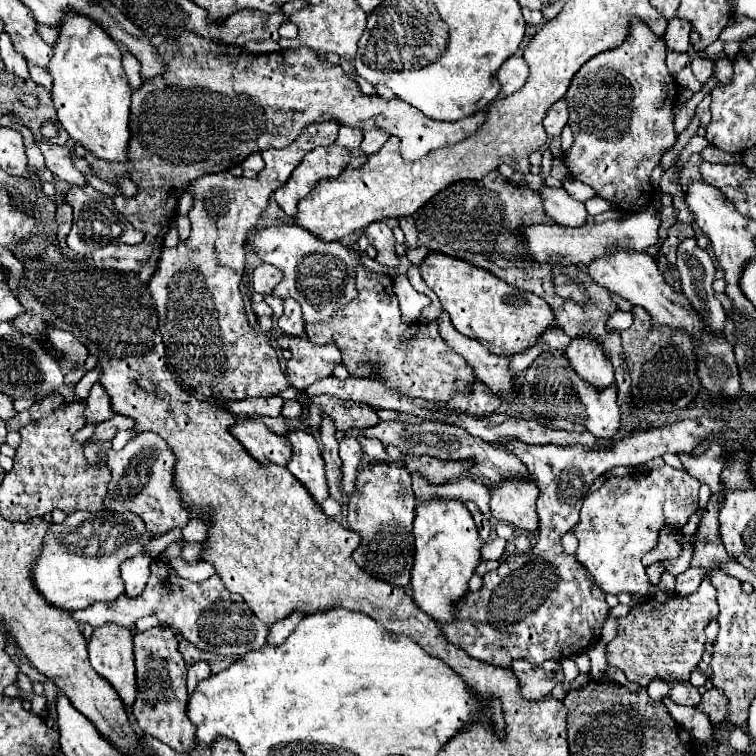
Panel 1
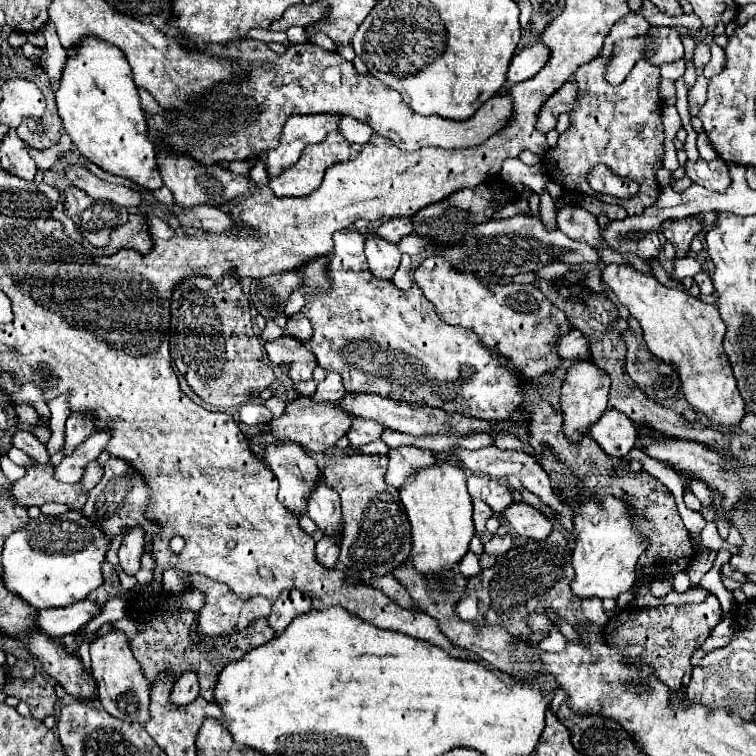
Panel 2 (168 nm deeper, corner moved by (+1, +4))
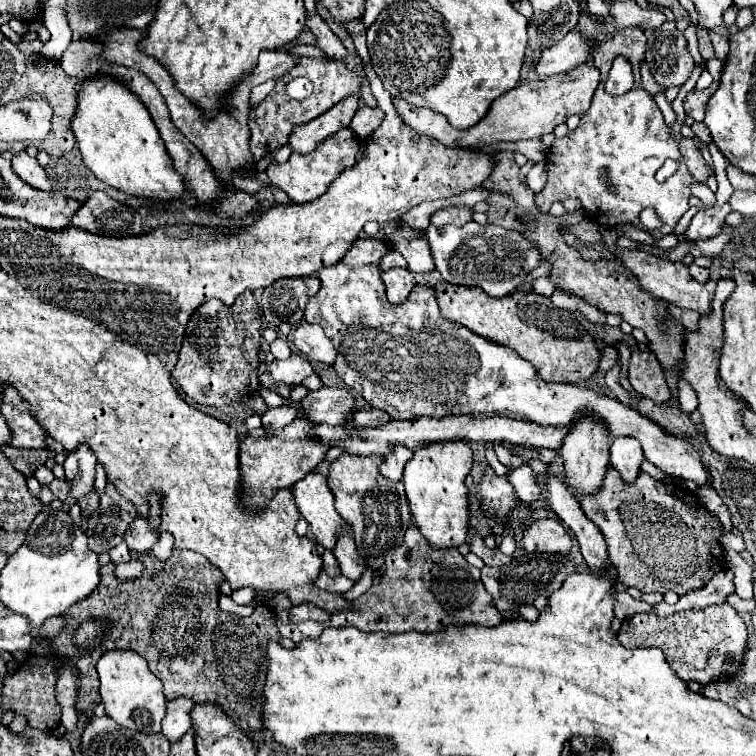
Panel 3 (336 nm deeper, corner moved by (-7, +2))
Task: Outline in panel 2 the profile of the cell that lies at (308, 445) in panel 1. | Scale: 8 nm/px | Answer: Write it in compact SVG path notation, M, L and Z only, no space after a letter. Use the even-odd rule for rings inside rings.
M321 480L319 486L311 492L311 498L307 500L307 516L317 524L317 528L333 538L337 544L341 544L343 534L343 520L341 520L341 504L339 494L325 486Z

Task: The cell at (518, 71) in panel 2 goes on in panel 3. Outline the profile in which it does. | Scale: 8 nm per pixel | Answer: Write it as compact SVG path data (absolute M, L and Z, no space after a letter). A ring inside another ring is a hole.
M571 30L563 40L559 40L559 44L541 52L541 58L535 62L535 74L539 78L547 78L569 72L571 68L589 62L593 50L595 48L587 44L577 30Z

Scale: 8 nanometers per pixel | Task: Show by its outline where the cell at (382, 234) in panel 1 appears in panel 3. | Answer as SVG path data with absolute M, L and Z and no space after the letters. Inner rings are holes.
M389 268L381 274L385 286L387 286L387 298L393 304L401 304L405 302L407 294L411 292L411 288L417 284L413 274L407 268Z

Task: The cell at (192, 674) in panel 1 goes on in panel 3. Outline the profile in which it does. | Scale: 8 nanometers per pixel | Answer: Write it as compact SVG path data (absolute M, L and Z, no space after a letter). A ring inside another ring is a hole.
M183 696L167 702L167 714L163 718L163 734L169 742L177 742L191 728L191 710L195 702Z

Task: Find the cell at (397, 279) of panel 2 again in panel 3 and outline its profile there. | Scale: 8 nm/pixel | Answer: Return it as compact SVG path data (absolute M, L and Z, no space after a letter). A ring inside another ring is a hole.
M391 222L385 226L385 240L391 240L391 246L403 254L411 272L433 270L433 258L423 232L417 232L399 222Z

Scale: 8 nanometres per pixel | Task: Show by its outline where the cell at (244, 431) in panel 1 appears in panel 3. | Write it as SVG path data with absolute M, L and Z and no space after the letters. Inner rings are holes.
M309 472L303 480L293 484L291 492L301 516L309 522L317 542L323 548L333 550L341 516L339 512L335 512L333 494L327 488L327 476L321 472Z

